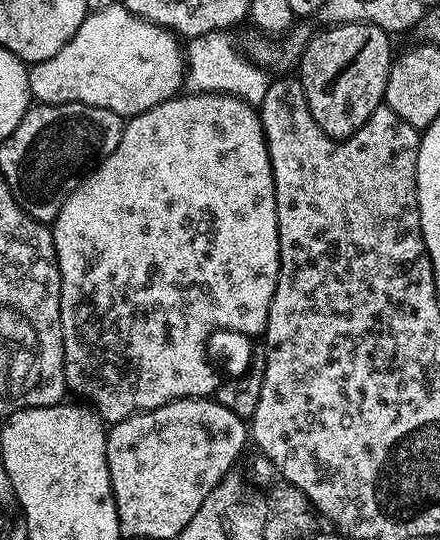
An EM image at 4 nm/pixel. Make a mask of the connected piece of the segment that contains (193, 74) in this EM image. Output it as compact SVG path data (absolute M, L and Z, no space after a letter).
M226 31L210 32L190 37L185 44L185 84L192 93L219 92L223 96L235 96L252 106L263 103L265 90L271 80L262 72L258 63L252 62L242 51L235 49Z

